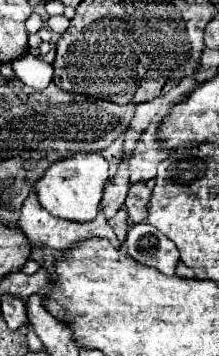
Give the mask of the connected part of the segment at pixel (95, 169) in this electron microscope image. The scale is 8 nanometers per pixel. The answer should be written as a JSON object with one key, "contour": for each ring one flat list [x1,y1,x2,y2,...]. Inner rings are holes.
{"contour":[[101,152,95,154,73,154,73,158,55,162,45,176,35,184,41,206,55,218,71,222,91,222,97,218,99,202,103,196,105,182,109,178,109,164]]}

